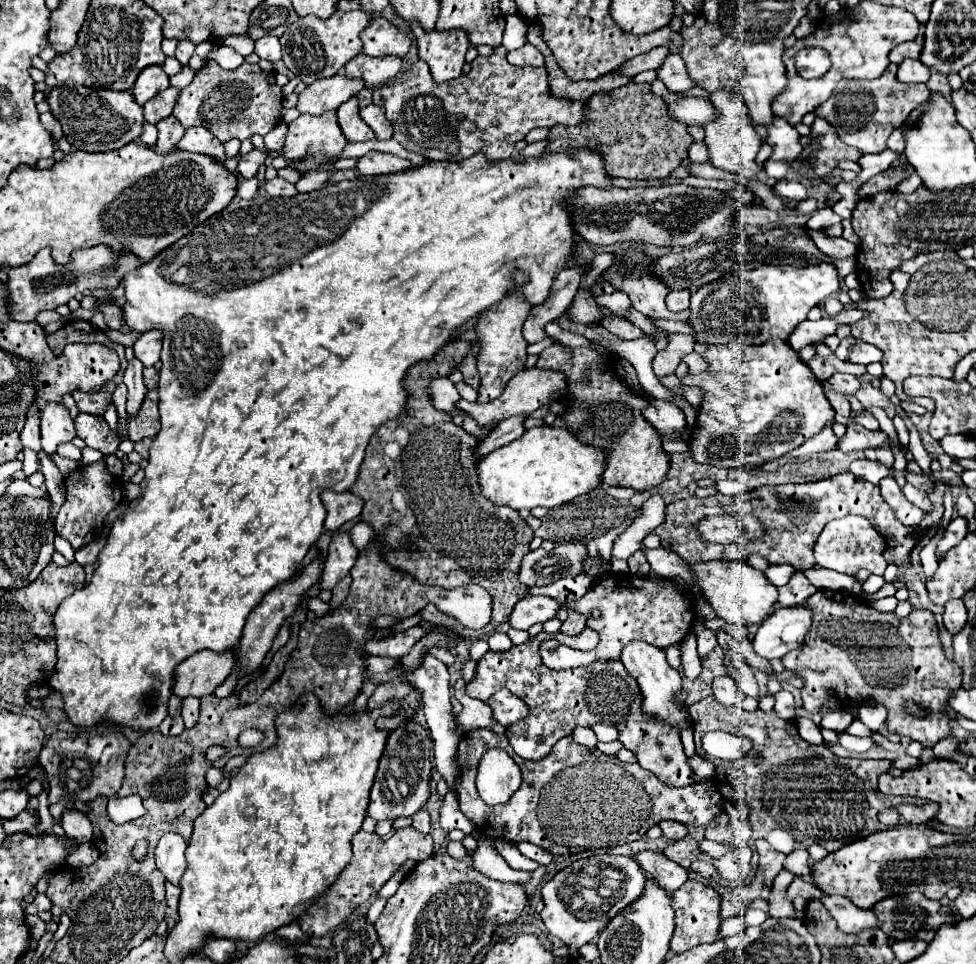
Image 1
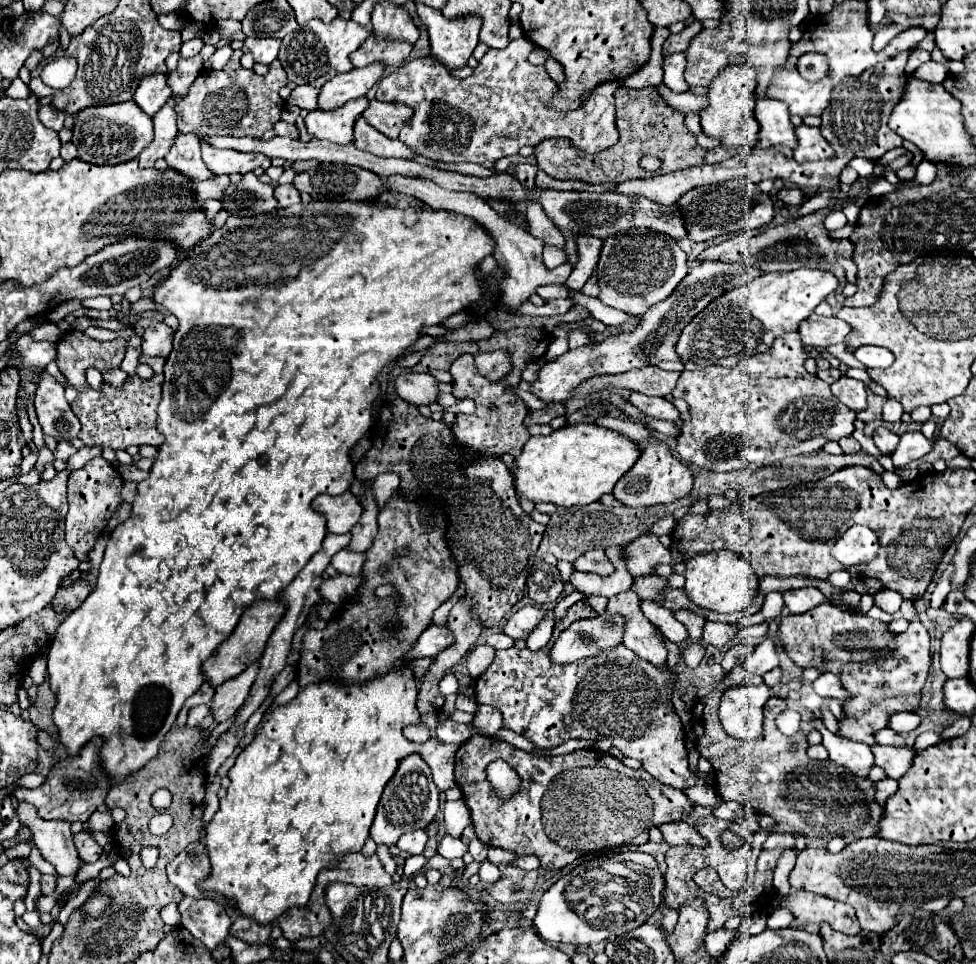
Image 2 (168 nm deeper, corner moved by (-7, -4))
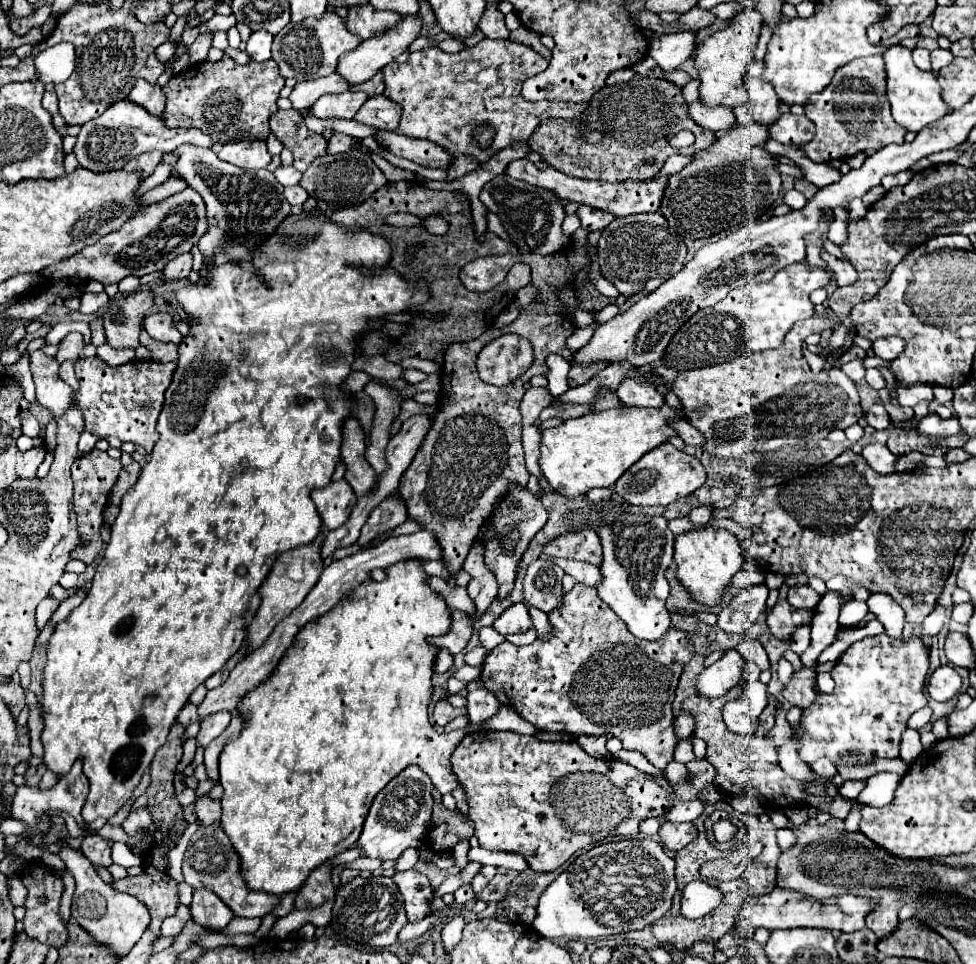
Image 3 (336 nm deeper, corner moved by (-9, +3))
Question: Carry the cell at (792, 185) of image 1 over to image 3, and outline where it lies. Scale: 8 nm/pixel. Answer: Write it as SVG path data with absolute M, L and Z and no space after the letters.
M792 189L792 191L784 193L784 203L790 205L792 209L802 209L806 205L806 197L804 197L804 193Z

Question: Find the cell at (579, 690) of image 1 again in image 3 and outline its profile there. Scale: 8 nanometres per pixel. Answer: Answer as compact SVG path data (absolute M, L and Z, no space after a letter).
M576 583L558 609L552 611L554 633L548 641L534 641L526 647L516 647L510 641L492 649L482 665L480 679L502 705L512 707L522 719L532 723L540 731L548 733L572 733L572 735L614 735L622 741L624 749L640 751L646 759L666 769L674 761L674 749L678 745L674 729L674 691L684 665L694 657L694 647L682 631L670 629L660 641L640 641L634 637L624 621L608 609L598 597L594 587Z

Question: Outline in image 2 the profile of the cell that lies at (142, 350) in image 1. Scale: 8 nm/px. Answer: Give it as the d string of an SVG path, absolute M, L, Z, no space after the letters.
M154 320L142 336L142 352L146 356L168 358L168 354L172 352L172 340L174 340L174 330L164 322Z

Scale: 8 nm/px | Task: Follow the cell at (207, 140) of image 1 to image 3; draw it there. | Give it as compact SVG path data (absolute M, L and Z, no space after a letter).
M238 141L238 143L224 145L220 149L218 157L222 161L234 163L234 165L238 165L242 169L264 169L272 161L272 157L270 157L264 141L254 141L254 143Z

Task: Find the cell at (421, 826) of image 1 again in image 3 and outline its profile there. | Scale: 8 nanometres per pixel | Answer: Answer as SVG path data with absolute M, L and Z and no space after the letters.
M409 848L405 850L400 857L396 860L394 869L396 871L406 871L414 867L419 860L418 850Z

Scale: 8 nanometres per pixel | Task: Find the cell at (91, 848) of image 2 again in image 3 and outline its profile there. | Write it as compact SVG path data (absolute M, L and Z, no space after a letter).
M86 835L84 839L82 839L82 845L80 845L80 849L82 849L82 853L94 863L94 865L102 865L102 867L108 867L110 863L112 863L112 859L110 859L110 841L106 841L106 839L102 839L100 835Z

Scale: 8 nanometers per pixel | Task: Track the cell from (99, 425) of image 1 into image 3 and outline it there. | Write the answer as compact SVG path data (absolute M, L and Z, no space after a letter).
M98 357L78 359L74 371L80 381L80 389L74 395L76 405L84 417L84 431L104 437L118 437L120 441L130 441L142 445L146 453L152 453L152 447L158 441L156 419L164 403L164 391L170 385L174 363L156 363L156 361L130 361L120 367L110 367Z

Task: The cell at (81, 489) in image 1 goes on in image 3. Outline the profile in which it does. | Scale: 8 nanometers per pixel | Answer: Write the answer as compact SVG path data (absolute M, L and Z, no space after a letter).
M94 449L84 457L78 457L72 465L72 481L74 481L74 511L78 515L78 533L80 533L80 545L70 553L74 559L80 559L84 563L94 563L98 553L102 551L104 543L100 539L100 527L102 527L102 513L108 503L108 495L118 479L118 473L122 469L122 463L118 459L112 459L108 453Z

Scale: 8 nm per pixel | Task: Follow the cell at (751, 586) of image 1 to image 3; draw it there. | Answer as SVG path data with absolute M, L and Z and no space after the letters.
M696 529L690 533L682 533L676 537L674 545L674 561L676 561L676 573L678 581L688 589L690 597L698 601L700 605L720 605L726 589L730 587L732 577L742 569L746 557L744 551L730 531L724 529Z

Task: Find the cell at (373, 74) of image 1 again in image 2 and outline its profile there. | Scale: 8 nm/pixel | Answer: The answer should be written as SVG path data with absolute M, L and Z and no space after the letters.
M370 32L370 36L360 44L356 52L352 52L352 64L356 68L368 66L372 62L384 62L386 66L400 66L408 54L412 52L412 44L406 40L382 40Z

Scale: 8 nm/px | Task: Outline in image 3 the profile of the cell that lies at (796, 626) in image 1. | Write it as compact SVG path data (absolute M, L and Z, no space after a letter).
M730 649L714 665L706 667L698 675L696 689L698 689L698 693L702 693L710 699L722 697L728 689L742 683L742 673L744 673L744 659L740 657L738 651Z

